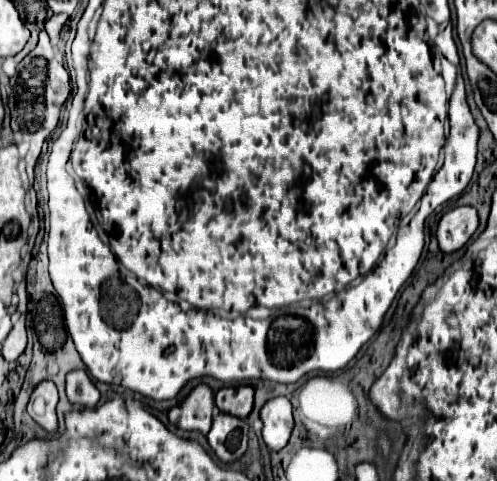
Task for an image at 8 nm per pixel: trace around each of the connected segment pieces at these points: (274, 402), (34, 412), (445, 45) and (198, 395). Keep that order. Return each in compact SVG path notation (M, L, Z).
M284 396L268 400L260 410L260 418L264 422L262 438L264 438L266 446L274 452L282 450L288 444L288 438L290 438L290 432L294 426L290 400Z
M40 382L34 388L28 402L28 414L34 418L34 422L38 422L50 434L58 430L56 404L58 404L58 390L54 382Z
M440 32L436 38L436 44L452 64L458 64L458 50L456 50L456 42L452 38L452 32Z
M196 386L186 400L174 406L168 412L168 420L172 426L180 430L198 430L200 434L208 434L214 414L214 394L208 386Z

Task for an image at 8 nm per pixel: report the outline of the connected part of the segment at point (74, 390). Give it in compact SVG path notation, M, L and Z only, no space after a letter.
M74 370L66 376L66 396L72 404L94 408L100 400L100 392L84 370Z

